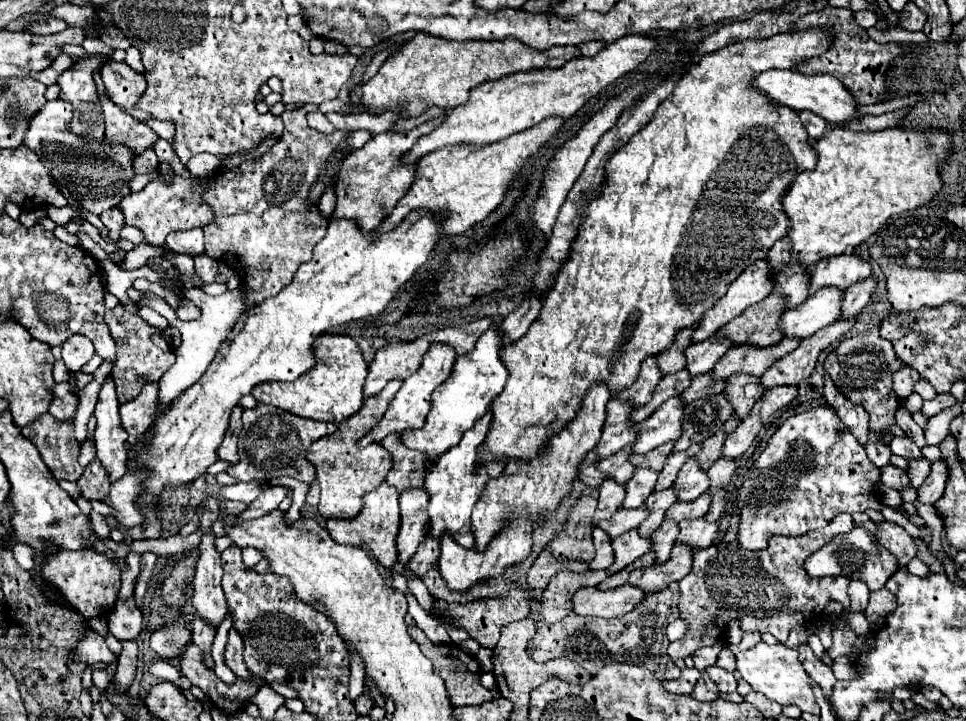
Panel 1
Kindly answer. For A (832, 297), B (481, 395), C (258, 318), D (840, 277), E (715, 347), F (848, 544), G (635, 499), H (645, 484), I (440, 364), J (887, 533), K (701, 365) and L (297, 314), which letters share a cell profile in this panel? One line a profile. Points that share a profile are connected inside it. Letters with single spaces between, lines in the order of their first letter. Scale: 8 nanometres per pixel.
A
B
C L
D
E K
F
G H
I
J

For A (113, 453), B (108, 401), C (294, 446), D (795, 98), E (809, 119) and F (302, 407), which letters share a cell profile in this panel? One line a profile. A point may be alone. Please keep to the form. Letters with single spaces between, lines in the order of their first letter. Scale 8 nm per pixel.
A B
C
D
E
F

